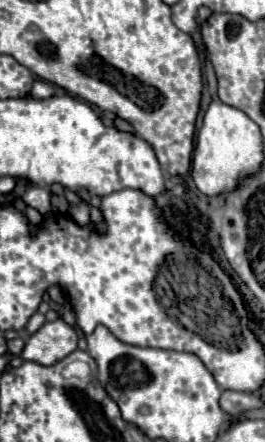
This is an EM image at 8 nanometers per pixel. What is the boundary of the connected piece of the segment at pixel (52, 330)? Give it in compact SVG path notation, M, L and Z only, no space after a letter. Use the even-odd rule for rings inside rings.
M57 318L55 322L45 322L33 336L29 336L19 356L23 360L51 366L75 350L77 350L75 330L67 326L61 318Z

